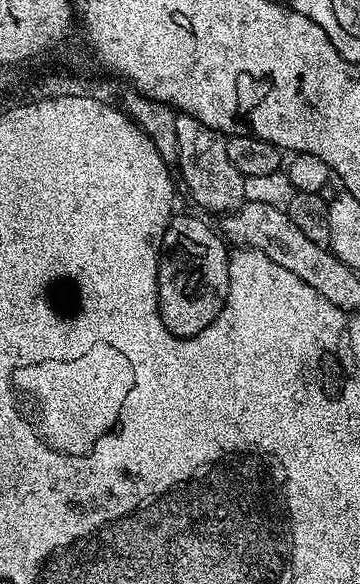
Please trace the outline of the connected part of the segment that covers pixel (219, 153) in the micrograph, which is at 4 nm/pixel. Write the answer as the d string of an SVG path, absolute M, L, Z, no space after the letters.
M185 114L176 115L176 146L178 147L177 171L182 171L182 180L186 183L186 188L190 191L191 198L200 207L207 208L210 212L218 212L217 214L234 212L241 204L245 204L247 201L245 196L246 177L240 174L240 170L236 170L232 158L228 158L228 146L226 142L227 137L223 133L204 126L204 122L200 122L196 118Z

